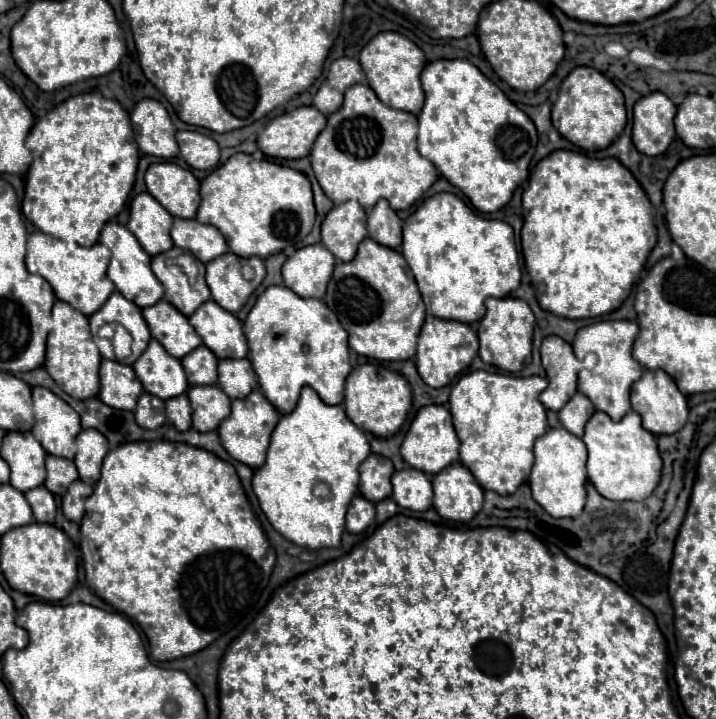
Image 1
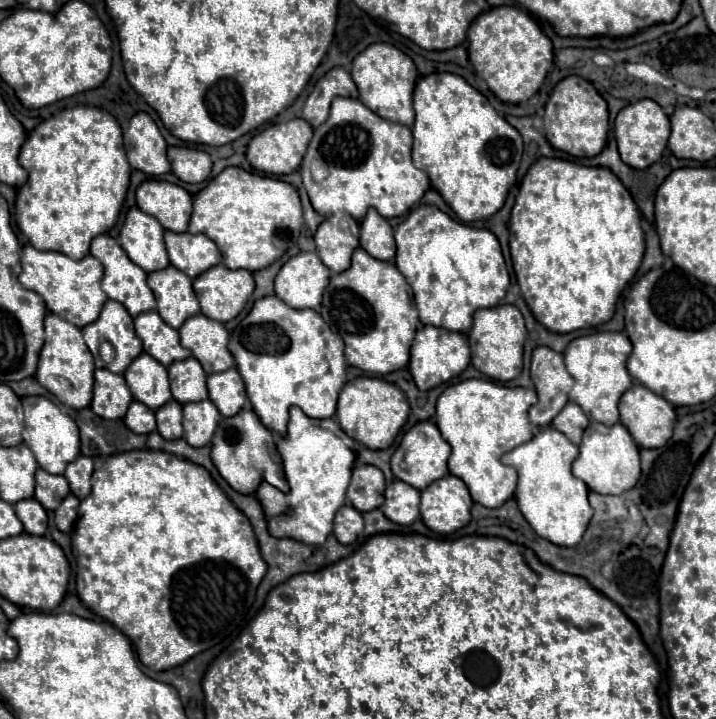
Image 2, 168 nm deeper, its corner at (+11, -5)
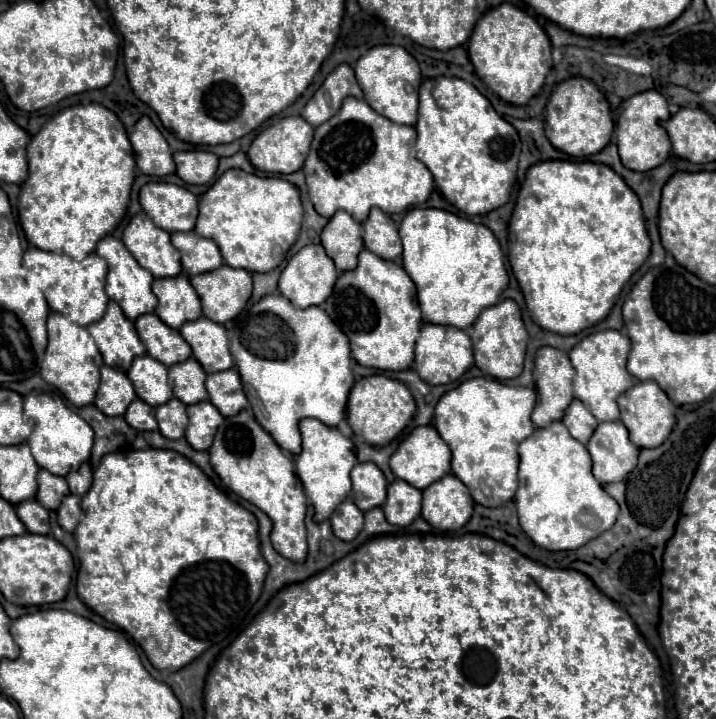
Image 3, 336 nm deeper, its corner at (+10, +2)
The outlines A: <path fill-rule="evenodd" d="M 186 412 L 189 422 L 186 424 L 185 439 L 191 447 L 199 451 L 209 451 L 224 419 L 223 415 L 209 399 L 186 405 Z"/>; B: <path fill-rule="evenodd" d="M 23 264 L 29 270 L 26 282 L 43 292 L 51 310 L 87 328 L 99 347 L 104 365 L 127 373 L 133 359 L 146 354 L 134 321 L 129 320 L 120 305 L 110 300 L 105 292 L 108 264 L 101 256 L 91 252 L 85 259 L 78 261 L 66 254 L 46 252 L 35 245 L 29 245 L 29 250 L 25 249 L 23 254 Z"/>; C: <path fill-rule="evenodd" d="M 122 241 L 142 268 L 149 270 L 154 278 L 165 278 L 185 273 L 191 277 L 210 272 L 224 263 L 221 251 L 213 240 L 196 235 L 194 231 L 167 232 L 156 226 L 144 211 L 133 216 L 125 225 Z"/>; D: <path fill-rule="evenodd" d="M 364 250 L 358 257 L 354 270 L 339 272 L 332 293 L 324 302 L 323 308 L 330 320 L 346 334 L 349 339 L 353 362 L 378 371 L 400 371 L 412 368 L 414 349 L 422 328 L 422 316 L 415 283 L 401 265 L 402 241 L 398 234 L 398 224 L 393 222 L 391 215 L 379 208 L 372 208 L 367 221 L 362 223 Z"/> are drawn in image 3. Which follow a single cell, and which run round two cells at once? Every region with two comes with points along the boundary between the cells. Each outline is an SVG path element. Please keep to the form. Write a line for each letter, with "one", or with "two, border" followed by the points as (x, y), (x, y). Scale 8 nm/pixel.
A: one
B: two, border (110, 300), (106, 304), (104, 313), (86, 327)
C: two, border (170, 233), (169, 239), (180, 254), (179, 261), (183, 272)
D: two, border (364, 248), (366, 247), (384, 259), (398, 261)

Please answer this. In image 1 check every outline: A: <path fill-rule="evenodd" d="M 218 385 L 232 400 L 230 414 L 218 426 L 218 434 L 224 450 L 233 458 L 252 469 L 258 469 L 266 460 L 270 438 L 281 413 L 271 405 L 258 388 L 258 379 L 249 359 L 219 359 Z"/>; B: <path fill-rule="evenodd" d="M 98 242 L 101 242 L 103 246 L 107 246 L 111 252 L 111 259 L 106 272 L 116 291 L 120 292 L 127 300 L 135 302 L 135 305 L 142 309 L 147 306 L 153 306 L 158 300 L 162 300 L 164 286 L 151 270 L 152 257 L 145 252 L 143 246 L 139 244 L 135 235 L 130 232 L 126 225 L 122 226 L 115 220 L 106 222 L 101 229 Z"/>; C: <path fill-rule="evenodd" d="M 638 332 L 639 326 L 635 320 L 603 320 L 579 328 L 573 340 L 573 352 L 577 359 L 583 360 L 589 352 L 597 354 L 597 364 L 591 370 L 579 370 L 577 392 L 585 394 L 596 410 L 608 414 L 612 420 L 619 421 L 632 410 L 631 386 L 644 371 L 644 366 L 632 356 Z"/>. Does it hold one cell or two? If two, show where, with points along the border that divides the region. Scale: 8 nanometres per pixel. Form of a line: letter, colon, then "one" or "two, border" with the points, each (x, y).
A: two, border (257, 388), (254, 388), (245, 397), (232, 401)
B: one
C: one

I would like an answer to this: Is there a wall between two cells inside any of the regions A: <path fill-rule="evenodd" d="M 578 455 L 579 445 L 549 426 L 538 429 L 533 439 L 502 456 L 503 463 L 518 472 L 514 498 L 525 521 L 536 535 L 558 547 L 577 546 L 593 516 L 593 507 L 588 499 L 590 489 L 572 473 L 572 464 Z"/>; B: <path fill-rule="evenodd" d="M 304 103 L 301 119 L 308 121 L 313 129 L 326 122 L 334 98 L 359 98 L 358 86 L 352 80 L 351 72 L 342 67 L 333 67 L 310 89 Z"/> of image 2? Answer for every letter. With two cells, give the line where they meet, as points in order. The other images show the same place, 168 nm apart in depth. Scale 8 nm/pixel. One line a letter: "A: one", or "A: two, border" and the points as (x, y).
A: one
B: one

